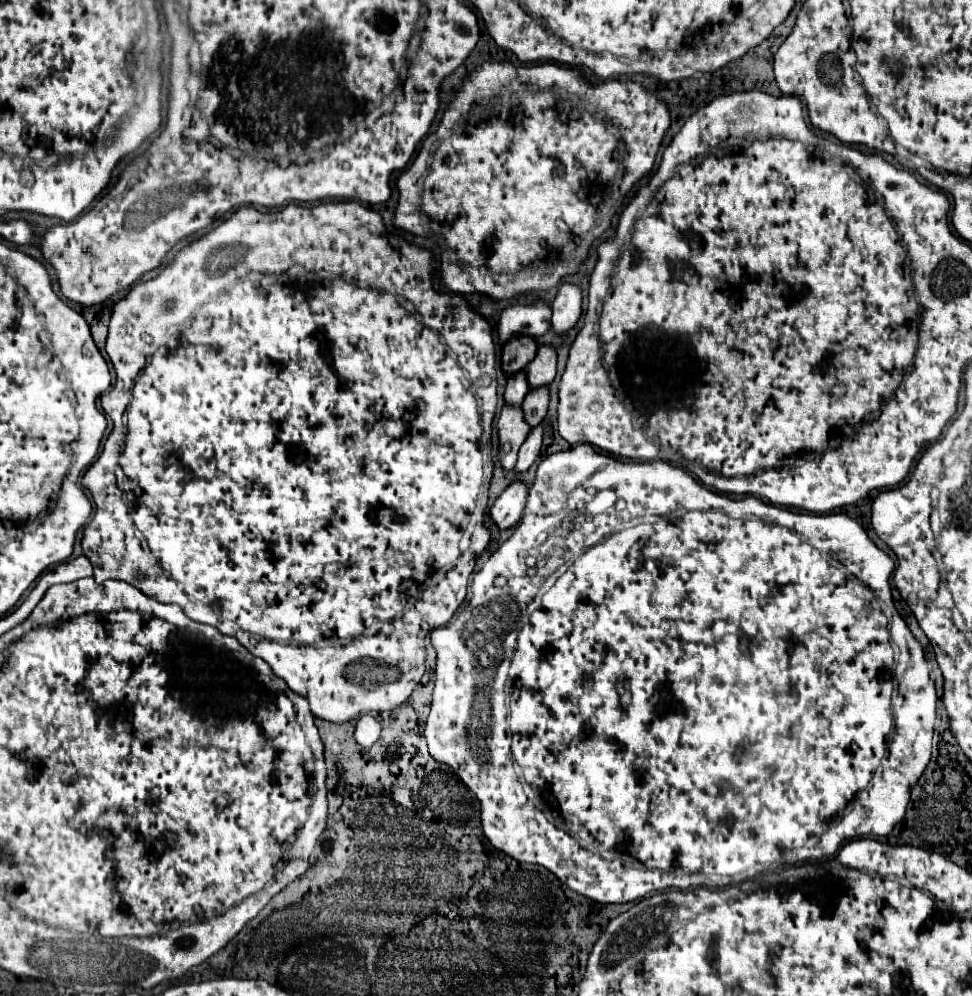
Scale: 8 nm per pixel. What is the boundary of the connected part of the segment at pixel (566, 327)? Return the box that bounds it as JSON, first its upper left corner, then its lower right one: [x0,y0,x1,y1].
[551,282,583,334]

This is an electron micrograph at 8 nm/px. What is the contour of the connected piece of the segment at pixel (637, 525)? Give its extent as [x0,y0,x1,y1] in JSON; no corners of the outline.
[425,444,937,904]

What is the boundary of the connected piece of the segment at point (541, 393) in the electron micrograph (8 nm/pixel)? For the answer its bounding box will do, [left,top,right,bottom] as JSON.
[523,386,549,428]

